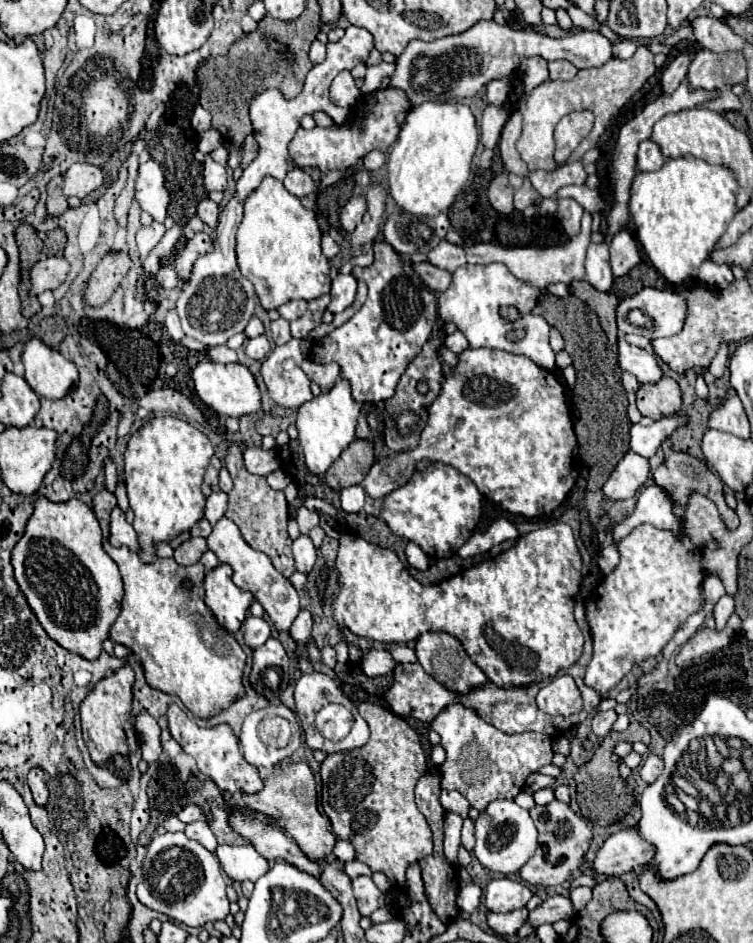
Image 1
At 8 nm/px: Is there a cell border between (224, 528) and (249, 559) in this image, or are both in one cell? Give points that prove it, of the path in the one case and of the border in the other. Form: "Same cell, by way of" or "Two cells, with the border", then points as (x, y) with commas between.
Same cell, by way of (239, 544)

